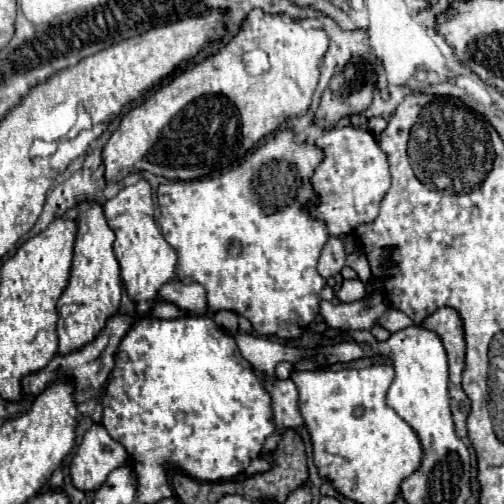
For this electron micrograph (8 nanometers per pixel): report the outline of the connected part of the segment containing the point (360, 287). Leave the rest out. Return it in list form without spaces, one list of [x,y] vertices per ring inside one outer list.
[[[356,282],[342,284],[342,288],[338,292],[338,300],[342,300],[342,302],[354,302],[354,300],[360,300],[364,296],[366,296],[364,284],[356,284]]]

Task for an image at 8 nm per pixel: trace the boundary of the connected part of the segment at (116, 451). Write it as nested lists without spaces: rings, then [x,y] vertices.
[[[100,422],[92,424],[72,458],[72,484],[82,492],[92,492],[106,480],[110,470],[126,462],[124,448],[110,438]]]

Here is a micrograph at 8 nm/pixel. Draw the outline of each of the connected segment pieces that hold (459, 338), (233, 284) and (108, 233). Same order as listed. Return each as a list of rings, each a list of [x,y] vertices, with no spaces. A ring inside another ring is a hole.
[[[440,308],[428,318],[422,320],[422,328],[436,332],[446,348],[448,366],[450,366],[450,382],[460,386],[462,370],[464,370],[464,330],[462,320],[454,308]]]
[[[284,128],[280,132],[276,132],[276,136],[272,140],[268,140],[264,146],[256,148],[249,156],[247,156],[241,163],[235,167],[227,170],[216,176],[206,176],[200,178],[200,180],[186,180],[186,181],[170,181],[168,184],[162,184],[158,188],[158,204],[160,204],[160,230],[162,230],[162,236],[164,240],[176,250],[178,254],[178,262],[176,262],[176,274],[178,278],[188,284],[188,282],[198,282],[206,288],[208,292],[208,306],[212,312],[218,312],[218,310],[230,310],[230,312],[236,312],[244,318],[250,320],[252,324],[252,334],[254,336],[278,336],[278,338],[300,338],[304,328],[318,316],[318,310],[320,310],[320,292],[322,288],[326,286],[326,280],[316,272],[316,262],[318,262],[318,256],[320,256],[320,250],[328,238],[328,230],[326,230],[326,224],[318,218],[314,218],[310,214],[310,204],[316,204],[318,202],[318,194],[316,190],[312,188],[312,174],[316,170],[316,166],[322,162],[324,154],[322,150],[316,146],[316,144],[308,144],[308,142],[298,142],[296,140],[296,134],[290,130],[290,128]],[[230,244],[238,244],[242,246],[242,254],[238,256],[232,256],[228,252]]]
[[[92,204],[88,210],[78,212],[76,218],[78,232],[74,242],[74,258],[70,268],[70,280],[58,300],[58,352],[68,354],[80,350],[84,344],[92,342],[100,330],[104,328],[106,320],[118,312],[120,308],[120,266],[112,252],[114,232],[110,230],[104,210],[100,204]]]

